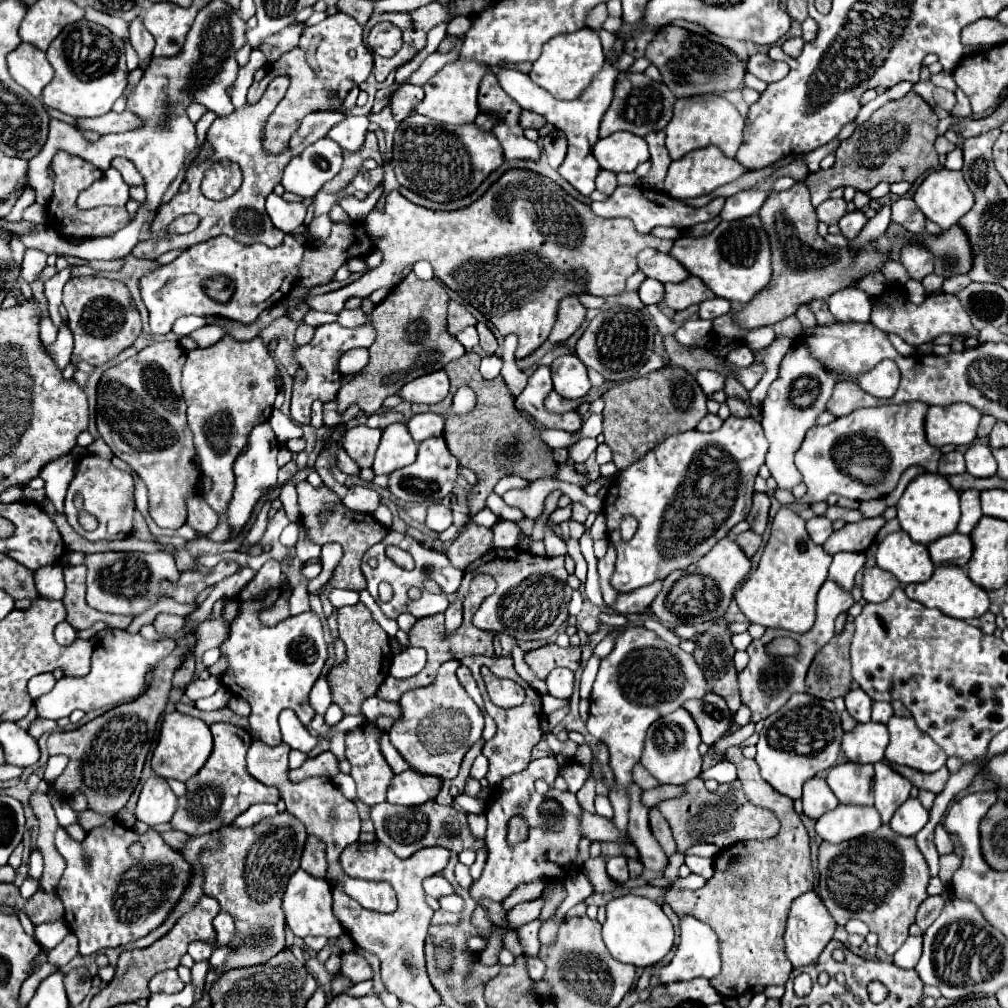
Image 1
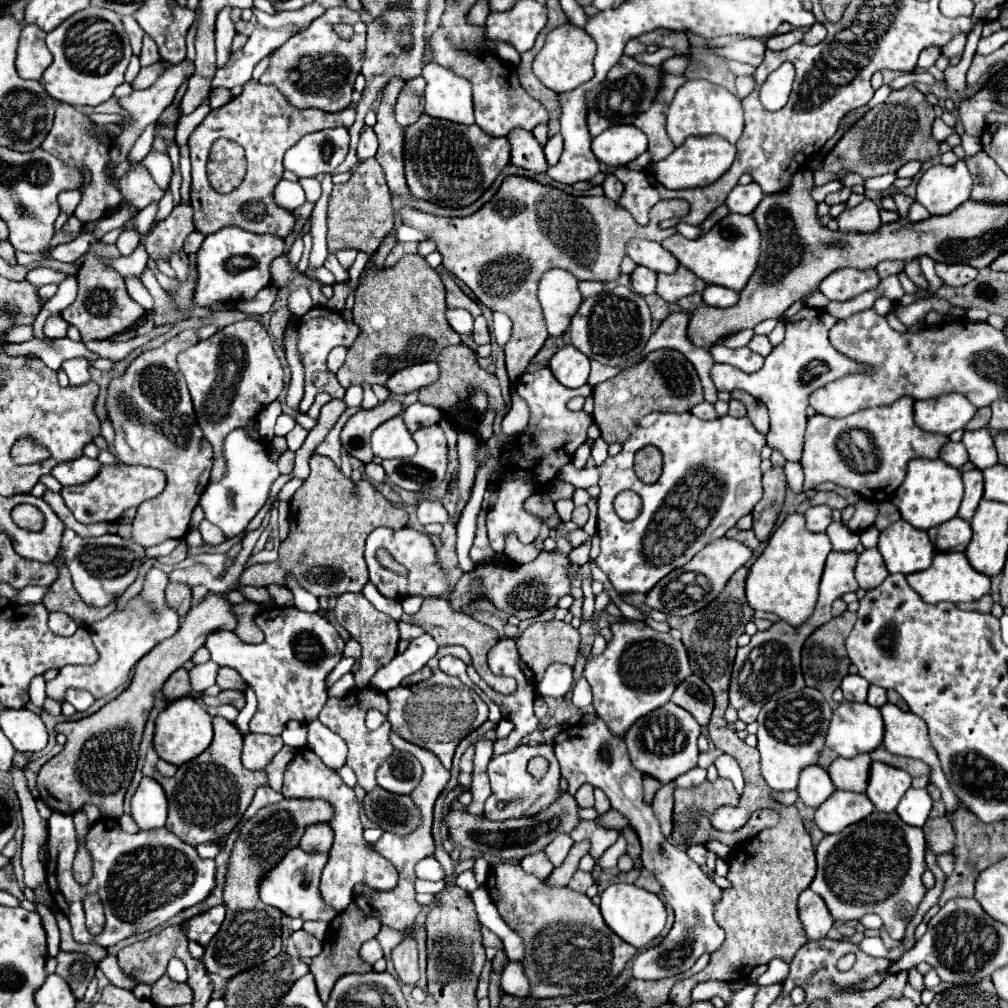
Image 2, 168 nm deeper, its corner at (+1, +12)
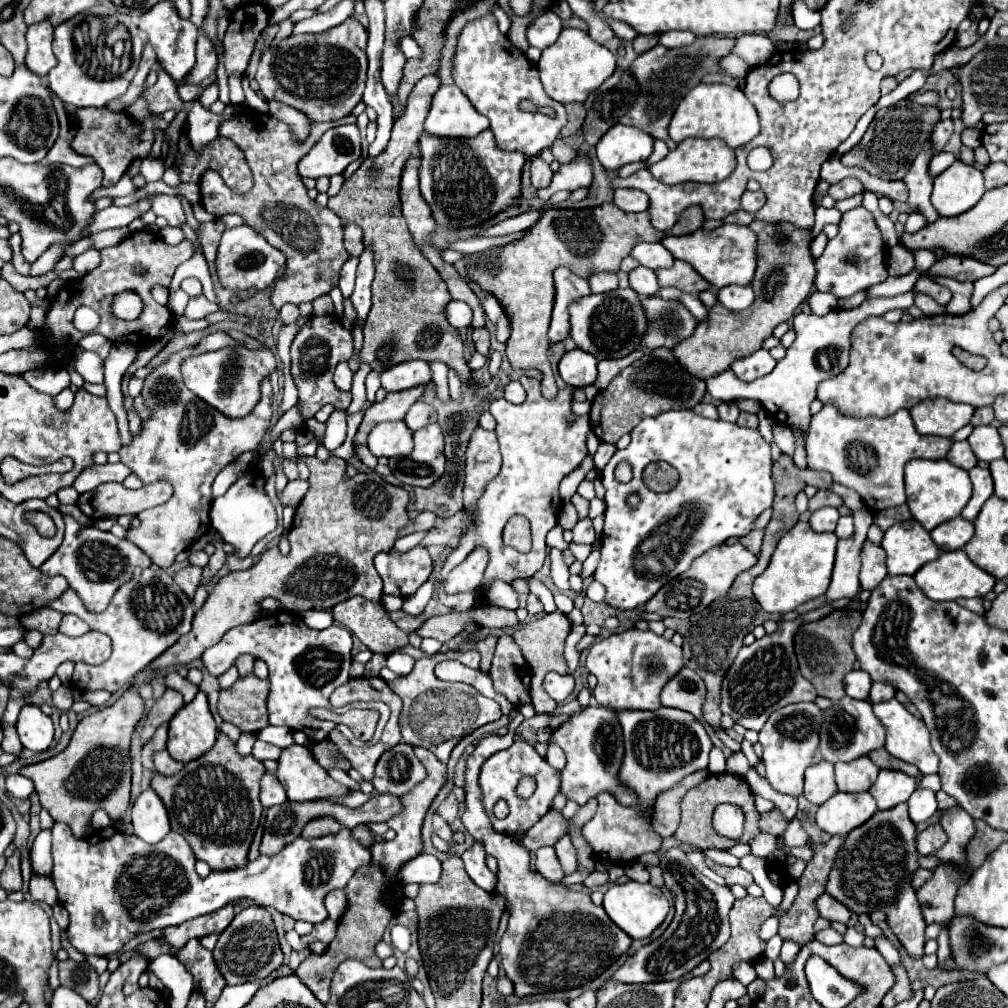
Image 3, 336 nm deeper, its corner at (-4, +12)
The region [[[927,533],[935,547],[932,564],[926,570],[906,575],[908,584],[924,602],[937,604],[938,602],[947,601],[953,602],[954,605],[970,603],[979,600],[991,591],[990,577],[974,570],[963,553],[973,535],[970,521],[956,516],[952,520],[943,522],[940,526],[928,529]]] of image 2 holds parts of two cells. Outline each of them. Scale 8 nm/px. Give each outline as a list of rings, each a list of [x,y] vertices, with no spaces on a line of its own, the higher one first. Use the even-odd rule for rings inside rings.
[[[956,516],[940,526],[928,529],[927,533],[935,551],[965,552],[966,546],[972,539],[973,530],[970,521]]]
[[[935,551],[934,559],[929,568],[921,572],[906,575],[908,584],[924,602],[937,604],[938,602],[970,603],[979,600],[991,591],[990,577],[972,568],[970,561],[963,552]]]

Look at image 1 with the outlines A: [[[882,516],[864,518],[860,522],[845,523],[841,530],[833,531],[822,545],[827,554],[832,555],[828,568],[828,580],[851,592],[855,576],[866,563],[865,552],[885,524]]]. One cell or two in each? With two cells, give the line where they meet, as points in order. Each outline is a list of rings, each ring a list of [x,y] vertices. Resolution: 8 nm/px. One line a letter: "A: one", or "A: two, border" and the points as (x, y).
A: two, border (863, 553), (861, 551), (843, 551), (832, 555)

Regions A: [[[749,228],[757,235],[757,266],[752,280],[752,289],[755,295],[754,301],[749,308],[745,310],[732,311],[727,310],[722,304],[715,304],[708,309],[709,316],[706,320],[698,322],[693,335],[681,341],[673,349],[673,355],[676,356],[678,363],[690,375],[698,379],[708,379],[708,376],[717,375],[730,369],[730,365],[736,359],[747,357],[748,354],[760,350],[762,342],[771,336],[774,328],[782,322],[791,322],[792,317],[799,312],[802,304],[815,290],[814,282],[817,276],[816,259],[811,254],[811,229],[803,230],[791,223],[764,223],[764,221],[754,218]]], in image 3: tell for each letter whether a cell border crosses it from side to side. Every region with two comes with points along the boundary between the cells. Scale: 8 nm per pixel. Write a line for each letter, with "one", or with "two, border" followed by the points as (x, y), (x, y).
A: one

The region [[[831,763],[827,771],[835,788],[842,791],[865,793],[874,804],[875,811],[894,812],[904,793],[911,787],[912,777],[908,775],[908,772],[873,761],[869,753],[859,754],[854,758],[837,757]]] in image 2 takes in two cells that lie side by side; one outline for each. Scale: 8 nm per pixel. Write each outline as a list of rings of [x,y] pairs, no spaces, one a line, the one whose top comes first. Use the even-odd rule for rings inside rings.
[[[869,753],[859,754],[854,758],[837,757],[827,771],[836,789],[866,793],[872,762]]]
[[[877,761],[871,763],[866,795],[875,811],[894,812],[904,793],[911,787],[908,772]]]

